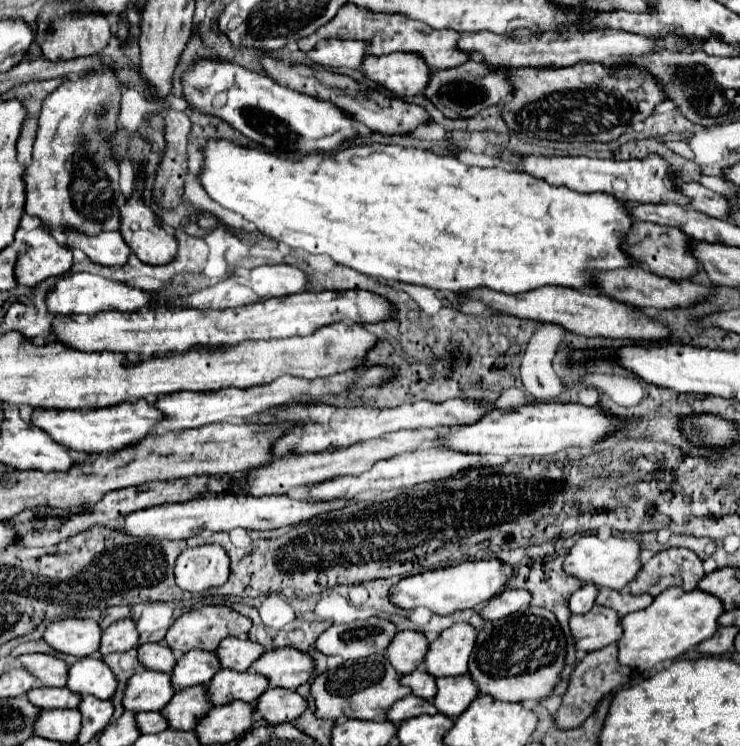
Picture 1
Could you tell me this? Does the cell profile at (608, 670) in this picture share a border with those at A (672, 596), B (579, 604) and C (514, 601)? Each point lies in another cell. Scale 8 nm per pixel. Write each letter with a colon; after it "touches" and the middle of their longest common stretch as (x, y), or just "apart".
A: touches (619, 660)
B: apart
C: apart

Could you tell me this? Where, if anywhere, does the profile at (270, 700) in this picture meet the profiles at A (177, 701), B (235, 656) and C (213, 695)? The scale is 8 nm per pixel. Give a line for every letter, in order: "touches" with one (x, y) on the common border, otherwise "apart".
A: apart
B: apart
C: touches (259, 696)

